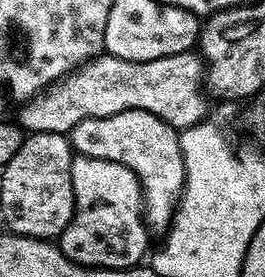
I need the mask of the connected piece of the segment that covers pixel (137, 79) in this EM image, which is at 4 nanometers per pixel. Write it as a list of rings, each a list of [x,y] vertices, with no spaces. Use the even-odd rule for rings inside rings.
[[[192,51],[181,55],[165,55],[165,59],[149,59],[148,61],[130,61],[117,59],[110,55],[94,57],[71,73],[65,74],[59,81],[54,81],[48,89],[31,98],[22,106],[17,116],[18,124],[22,125],[28,134],[33,133],[62,133],[70,134],[77,123],[94,117],[117,115],[121,111],[136,109],[149,111],[157,115],[165,123],[172,125],[177,131],[188,129],[198,124],[208,116],[208,94],[205,92],[205,62],[198,52]]]

